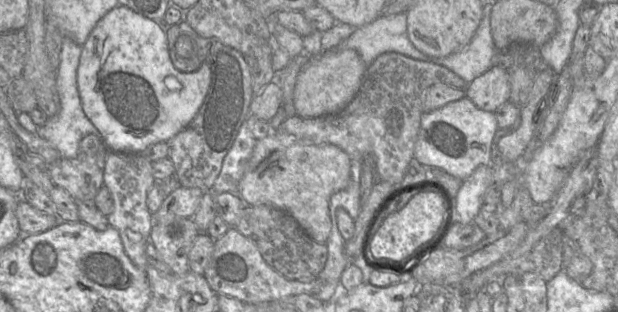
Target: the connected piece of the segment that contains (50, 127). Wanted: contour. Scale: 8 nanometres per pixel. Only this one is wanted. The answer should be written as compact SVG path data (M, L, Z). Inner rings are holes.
M63 37L60 63L56 73L56 88L61 103L60 111L57 115L48 117L46 123L38 128L37 134L47 140L55 149L58 150L62 158L74 159L78 155L81 140L94 134L101 136L98 129L85 115L77 85L77 70L79 66L82 46L74 42L69 37Z

